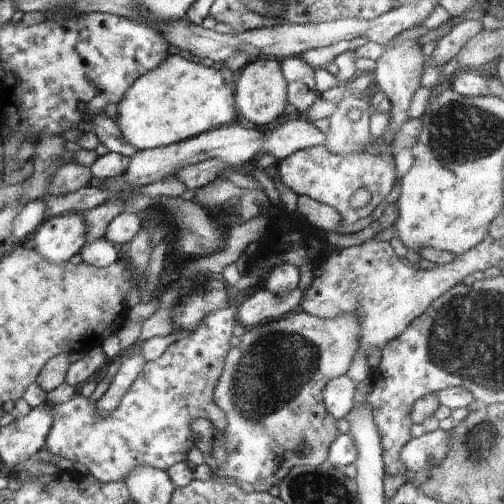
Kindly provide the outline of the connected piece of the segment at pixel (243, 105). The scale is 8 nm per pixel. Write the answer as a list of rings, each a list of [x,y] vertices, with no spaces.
[[[260,57],[250,61],[235,77],[235,108],[255,126],[266,126],[276,120],[282,112],[289,111],[287,82],[281,63],[277,59]]]

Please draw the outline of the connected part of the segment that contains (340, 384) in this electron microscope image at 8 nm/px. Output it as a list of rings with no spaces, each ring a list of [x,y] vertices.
[[[342,375],[328,381],[323,388],[323,403],[327,411],[336,419],[344,418],[355,405],[357,382],[348,375]]]

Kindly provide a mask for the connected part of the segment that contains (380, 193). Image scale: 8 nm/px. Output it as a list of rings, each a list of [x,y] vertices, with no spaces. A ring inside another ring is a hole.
[[[320,145],[293,152],[290,156],[278,161],[276,167],[282,184],[285,184],[298,195],[308,195],[318,202],[334,207],[342,216],[345,225],[339,225],[338,232],[346,232],[346,226],[356,222],[362,216],[369,216],[377,206],[390,194],[392,187],[398,182],[399,174],[394,164],[394,156],[390,154],[370,155],[368,152],[351,155],[336,154]],[[366,188],[370,198],[363,209],[350,205],[356,190]]]

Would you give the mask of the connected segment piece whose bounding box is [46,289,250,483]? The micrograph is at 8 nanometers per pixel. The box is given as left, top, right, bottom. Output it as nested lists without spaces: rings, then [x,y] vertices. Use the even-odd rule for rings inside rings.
[[[230,289],[229,297],[236,300],[234,306],[213,311],[188,335],[177,338],[166,352],[153,361],[145,361],[144,368],[128,387],[120,404],[108,415],[107,419],[96,414],[95,405],[90,405],[88,398],[77,392],[75,398],[60,404],[50,403],[53,421],[49,430],[46,447],[60,458],[78,462],[86,466],[89,474],[101,483],[125,481],[137,467],[152,467],[167,471],[172,465],[186,460],[186,454],[193,446],[191,424],[195,418],[204,417],[211,420],[219,431],[225,429],[227,422],[225,412],[216,406],[213,399],[214,389],[225,365],[226,355],[230,352],[232,330],[239,320],[236,319],[242,296],[249,295],[250,290]]]

